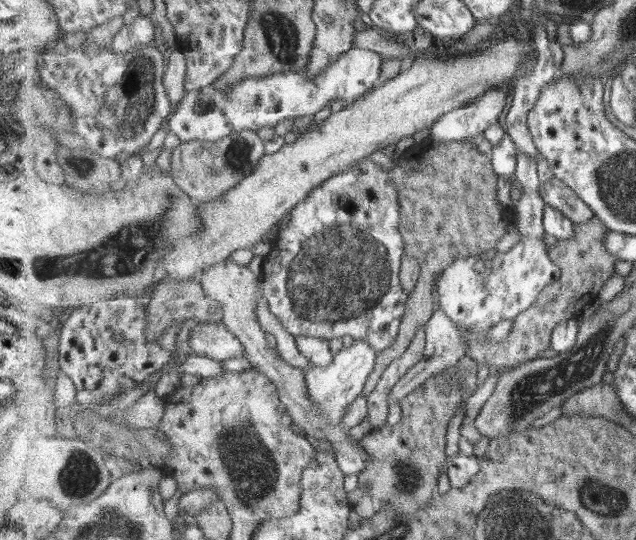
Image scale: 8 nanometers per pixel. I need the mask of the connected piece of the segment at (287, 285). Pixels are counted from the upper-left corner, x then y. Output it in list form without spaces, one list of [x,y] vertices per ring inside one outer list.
[[[363,158],[358,164],[351,166],[346,172],[331,176],[326,182],[311,191],[307,198],[299,203],[291,212],[286,227],[273,240],[273,249],[268,253],[266,262],[262,266],[262,278],[260,288],[263,296],[269,302],[269,310],[279,318],[279,322],[295,336],[313,335],[314,337],[338,337],[343,338],[349,334],[354,340],[367,340],[375,350],[387,350],[397,342],[403,316],[407,312],[407,304],[411,294],[403,288],[400,270],[402,260],[405,257],[406,240],[400,232],[401,205],[399,205],[399,191],[397,185],[390,176],[390,172],[383,170],[379,164],[375,164],[371,158]]]

